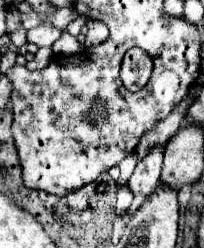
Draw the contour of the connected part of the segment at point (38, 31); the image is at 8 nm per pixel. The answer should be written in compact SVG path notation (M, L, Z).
M46 21L34 29L28 31L28 43L34 43L34 45L40 45L40 47L52 47L54 41L58 39L62 34L60 29L48 25Z

